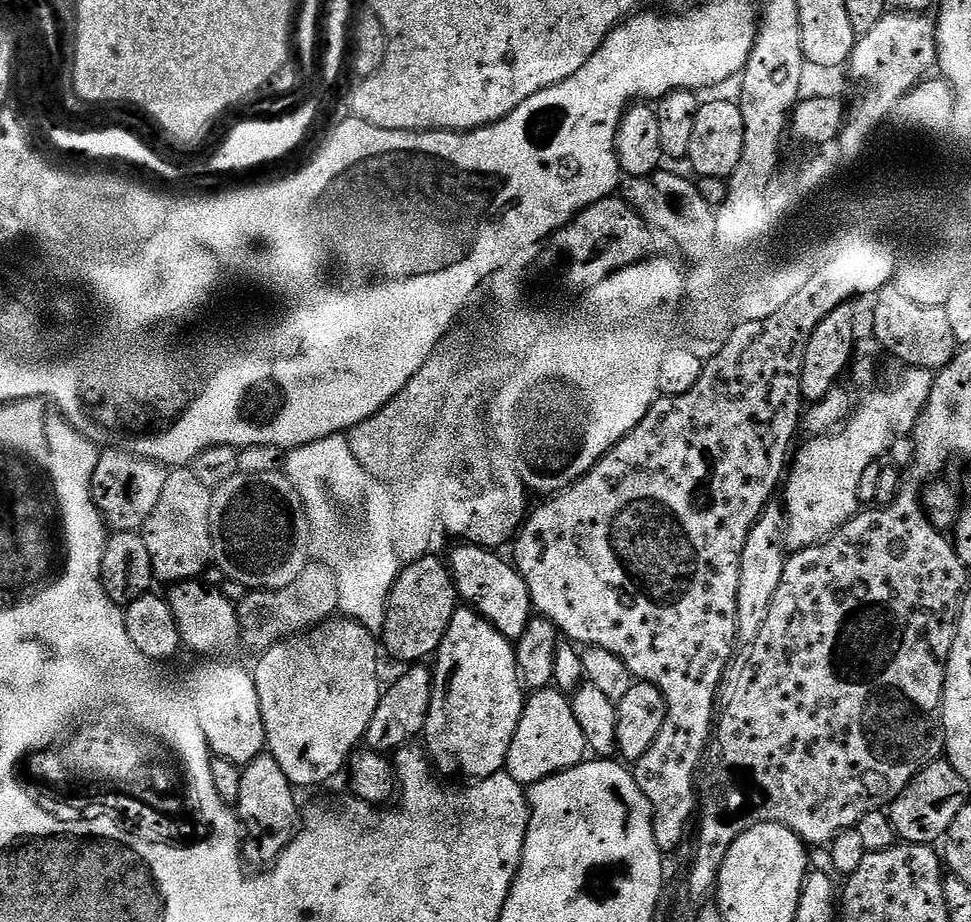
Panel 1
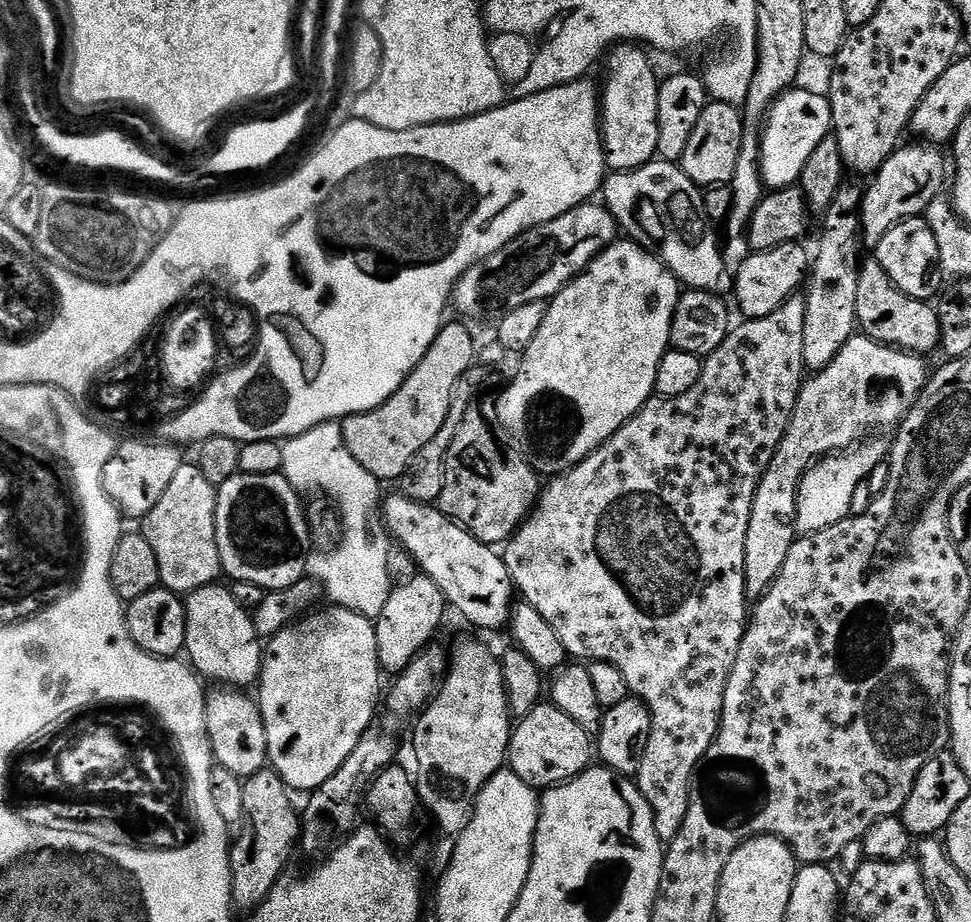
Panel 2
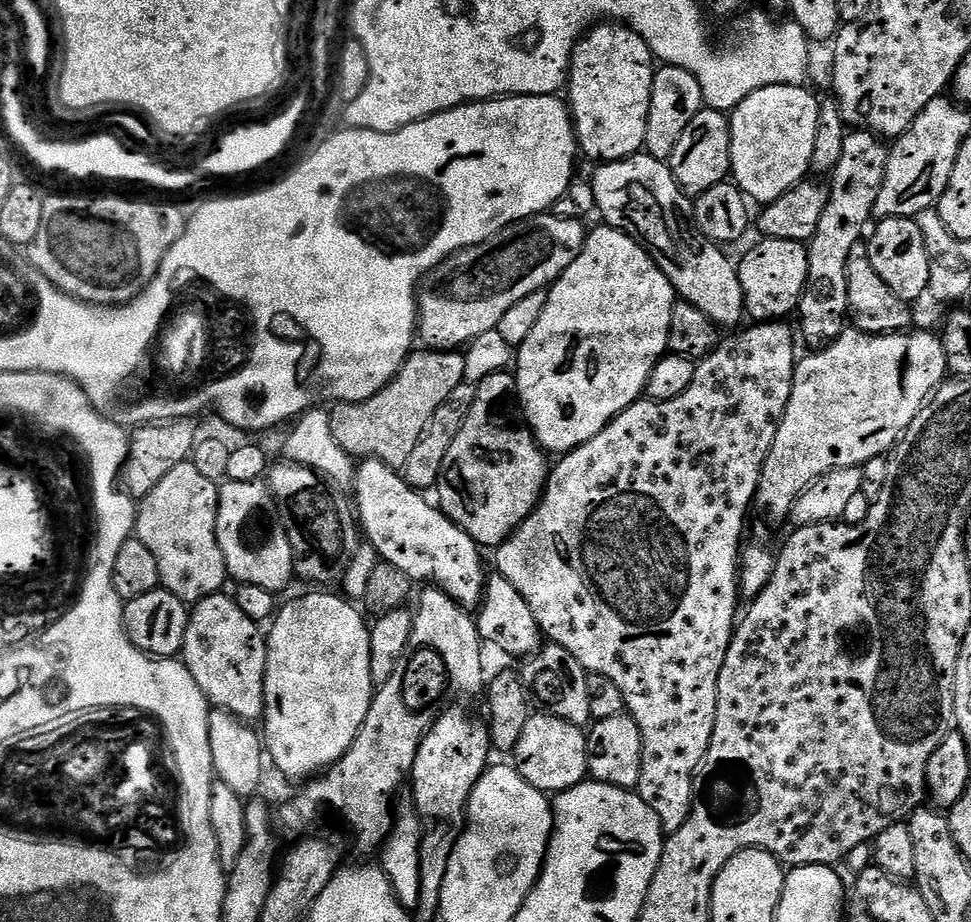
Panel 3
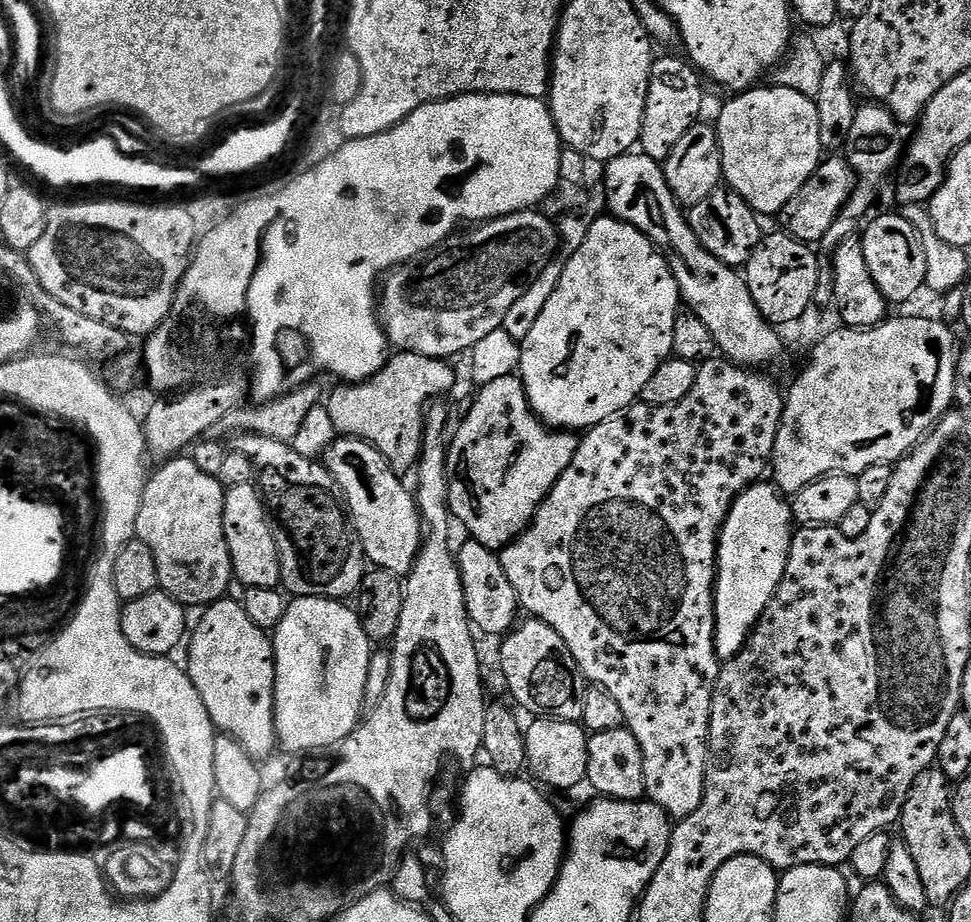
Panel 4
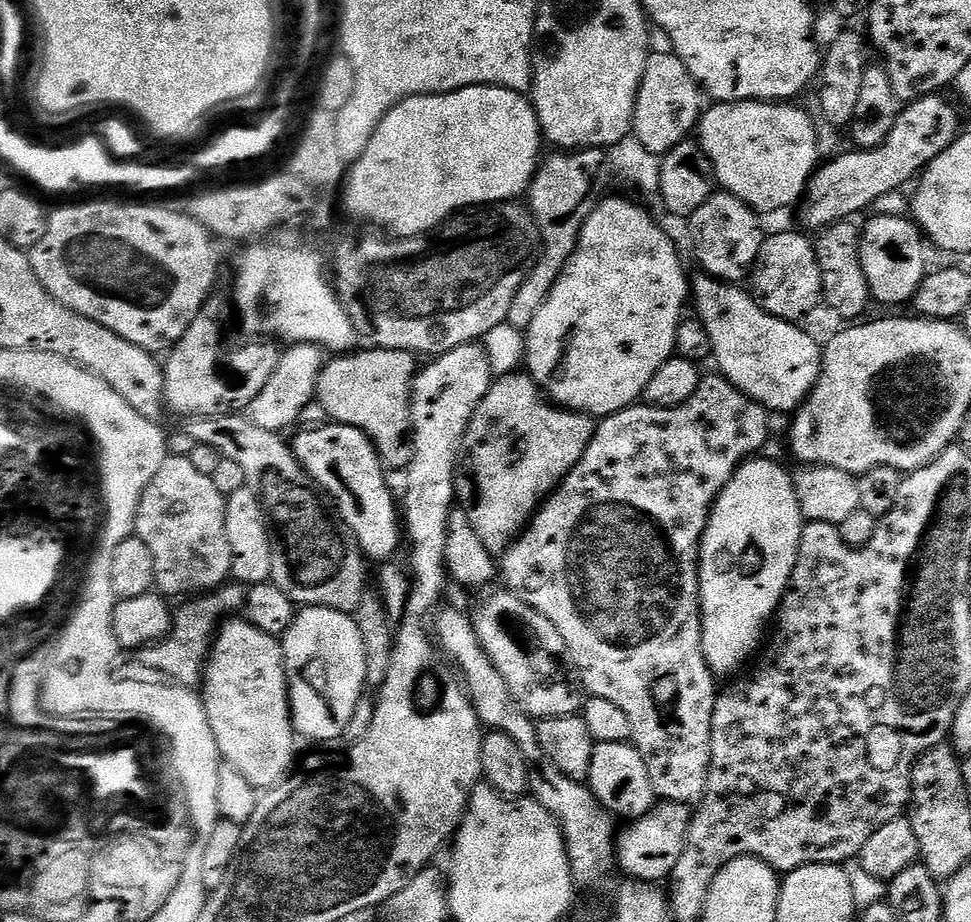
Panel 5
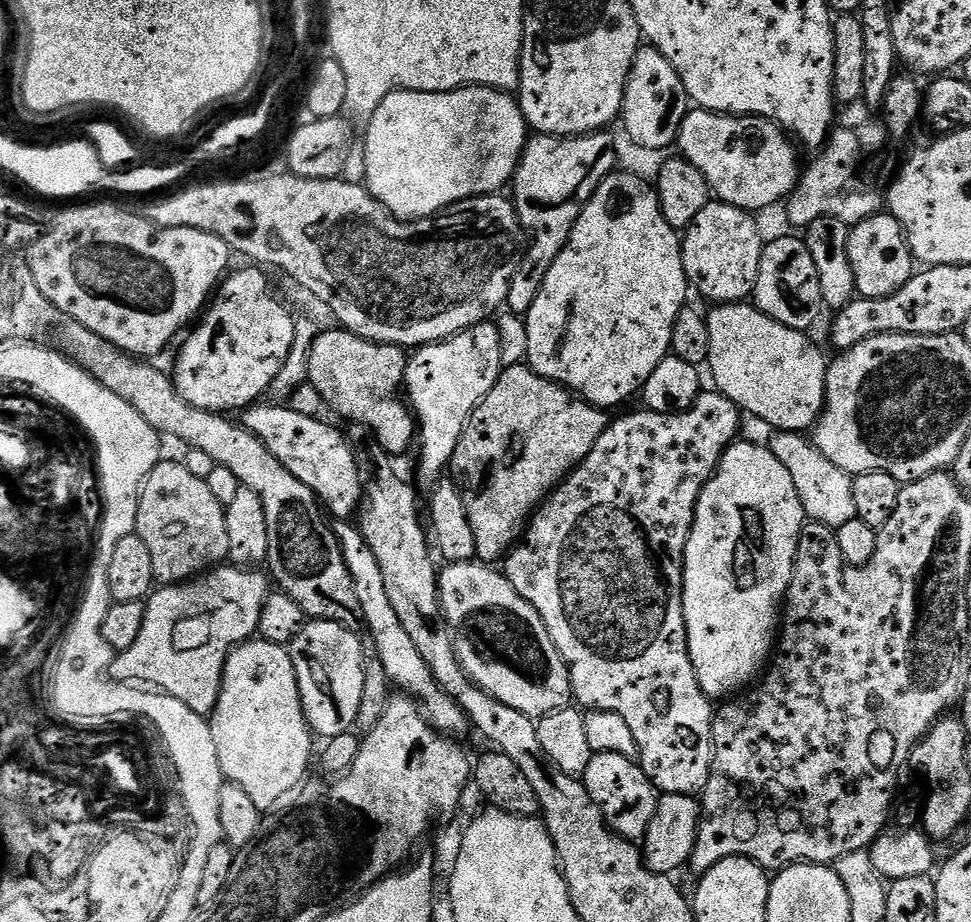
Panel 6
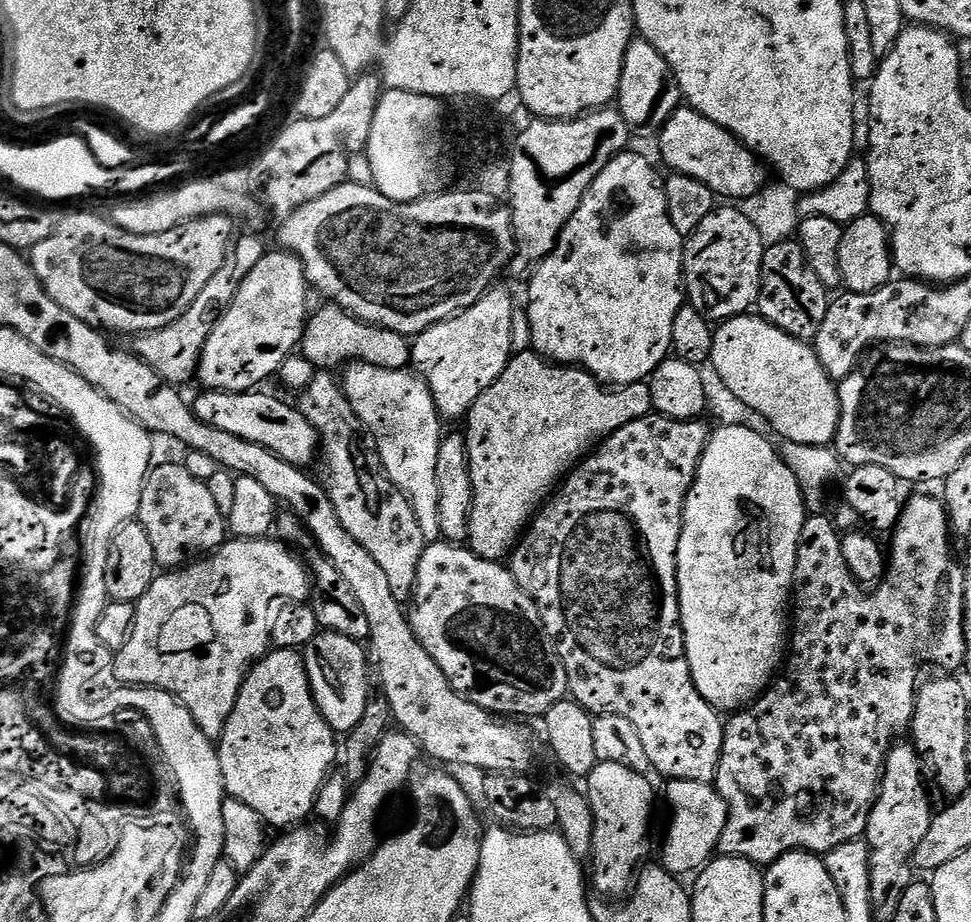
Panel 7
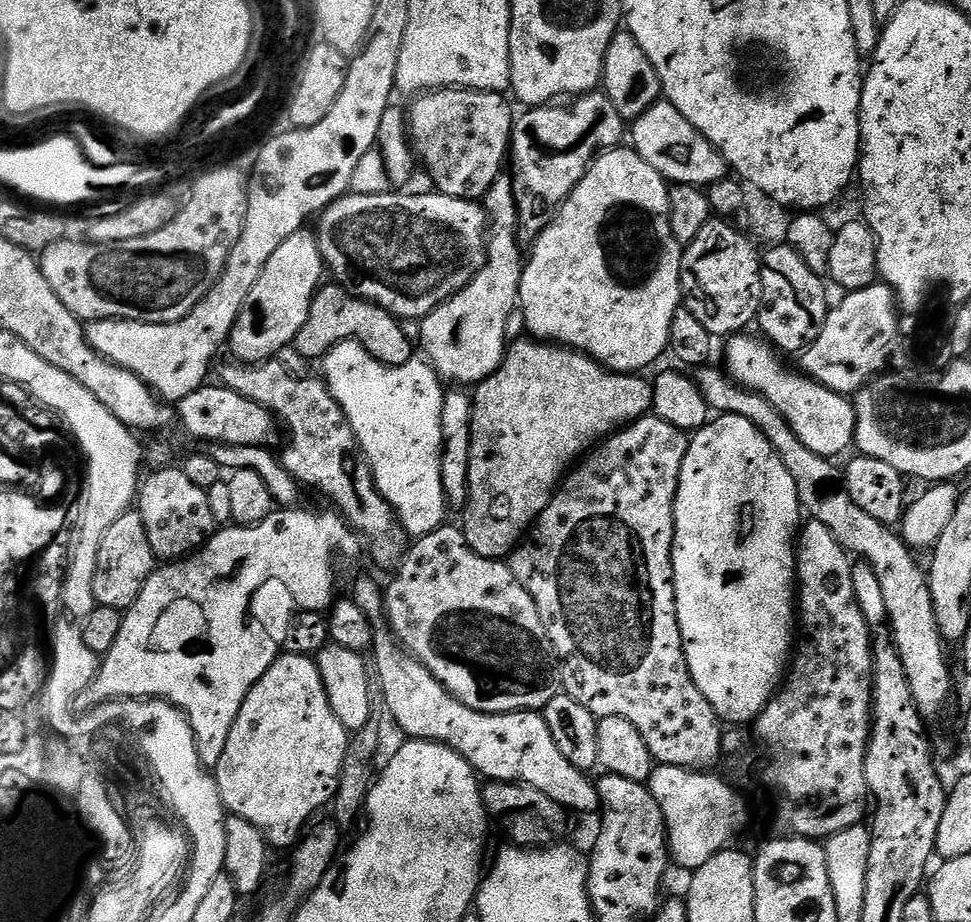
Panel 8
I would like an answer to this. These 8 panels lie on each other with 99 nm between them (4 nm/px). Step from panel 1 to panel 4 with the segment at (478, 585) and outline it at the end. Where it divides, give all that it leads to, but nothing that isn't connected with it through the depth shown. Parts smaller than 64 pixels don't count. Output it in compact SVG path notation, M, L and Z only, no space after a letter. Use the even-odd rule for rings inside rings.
M340 436L333 440L322 457L322 463L336 480L336 487L342 493L351 527L365 554L365 559L375 568L386 570L397 577L405 577L413 566L423 540L423 524L420 512L416 508L415 495L400 484L401 477L395 472L385 456L372 444L364 440L356 440L352 436Z

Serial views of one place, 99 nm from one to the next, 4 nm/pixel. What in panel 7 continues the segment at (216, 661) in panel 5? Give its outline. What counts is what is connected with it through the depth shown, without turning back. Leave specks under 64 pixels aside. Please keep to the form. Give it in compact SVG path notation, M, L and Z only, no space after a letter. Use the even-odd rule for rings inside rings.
M276 648L269 651L268 655L256 661L248 670L247 676L244 678L244 685L240 688L238 698L234 702L234 710L230 714L230 718L224 723L224 732L218 737L218 751L220 754L220 769L222 770L222 778L224 779L224 791L229 797L238 802L242 802L246 806L250 806L250 810L254 810L254 814L258 814L265 825L272 824L276 830L284 830L289 826L299 825L307 816L311 817L314 812L316 796L320 792L320 788L324 785L324 779L333 771L336 763L336 750L338 747L337 733L326 722L324 715L318 710L316 700L312 696L312 687L308 681L306 674L306 666L304 665L303 655L295 648Z

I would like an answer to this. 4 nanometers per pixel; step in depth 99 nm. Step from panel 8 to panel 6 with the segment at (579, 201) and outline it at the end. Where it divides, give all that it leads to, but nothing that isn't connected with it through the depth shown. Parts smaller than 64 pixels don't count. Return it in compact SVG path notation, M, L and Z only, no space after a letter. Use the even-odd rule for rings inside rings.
M613 171L598 186L598 190L592 195L592 200L582 210L562 254L550 266L550 274L546 274L546 282L542 282L542 291L538 298L534 298L534 306L530 306L526 323L528 328L528 355L526 363L533 368L542 378L553 380L555 384L560 384L569 392L574 392L578 396L584 397L588 403L596 408L613 410L619 404L624 404L632 395L639 393L643 389L646 378L658 370L658 362L662 362L670 354L672 347L672 331L674 330L674 318L686 307L684 300L690 293L688 276L684 272L684 249L682 247L682 236L677 229L666 222L666 218L660 209L660 199L655 187L648 184L640 176L635 176L632 172Z

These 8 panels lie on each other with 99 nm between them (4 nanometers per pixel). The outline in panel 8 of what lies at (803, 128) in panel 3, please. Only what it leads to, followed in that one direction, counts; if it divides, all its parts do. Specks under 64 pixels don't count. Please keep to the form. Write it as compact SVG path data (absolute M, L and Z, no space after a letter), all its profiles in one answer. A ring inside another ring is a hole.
M661 102L650 106L646 114L630 124L631 147L658 174L672 184L694 185L696 187L709 188L717 182L727 179L730 169L728 164L717 152L712 143L705 138L682 114L670 103Z

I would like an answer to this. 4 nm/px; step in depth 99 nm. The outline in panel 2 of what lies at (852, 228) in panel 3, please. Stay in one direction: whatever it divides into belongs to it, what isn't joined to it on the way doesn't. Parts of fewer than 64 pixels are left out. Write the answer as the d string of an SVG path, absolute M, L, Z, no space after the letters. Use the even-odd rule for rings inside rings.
M851 182L841 184L834 202L822 216L824 229L820 232L820 249L814 252L810 264L810 279L806 284L806 327L802 330L804 367L812 374L830 366L830 362L838 358L838 350L846 346L858 328L856 307L862 263L862 256L859 256L862 249L860 204L864 194L863 187Z

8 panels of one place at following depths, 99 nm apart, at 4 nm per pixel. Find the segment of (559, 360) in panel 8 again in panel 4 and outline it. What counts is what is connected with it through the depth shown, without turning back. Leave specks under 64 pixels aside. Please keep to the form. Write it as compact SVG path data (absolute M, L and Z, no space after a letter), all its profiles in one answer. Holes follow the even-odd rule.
M519 375L497 378L476 393L476 401L456 433L451 433L446 448L448 511L460 519L471 539L499 553L531 524L566 466L570 466L580 436L572 430L549 428L529 406Z

